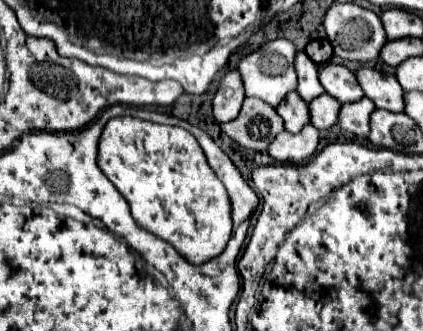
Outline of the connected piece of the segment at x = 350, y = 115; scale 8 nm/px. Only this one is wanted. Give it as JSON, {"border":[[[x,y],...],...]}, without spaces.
{"border":[[[366,96],[358,102],[342,104],[338,124],[340,124],[340,128],[344,128],[344,130],[348,130],[360,138],[366,138],[368,136],[368,120],[370,120],[370,114],[374,110],[376,110],[376,106]]]}

